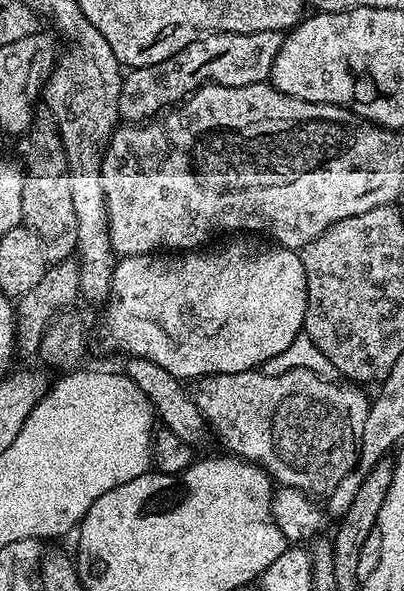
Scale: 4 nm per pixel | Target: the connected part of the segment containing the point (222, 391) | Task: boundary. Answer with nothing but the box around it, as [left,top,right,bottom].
[194,369,370,497]

